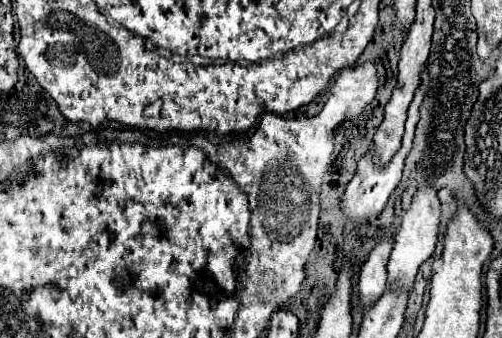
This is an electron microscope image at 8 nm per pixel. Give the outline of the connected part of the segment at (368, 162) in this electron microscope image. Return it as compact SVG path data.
M425 66L425 70L423 70L423 74L421 74L421 86L417 88L415 98L413 98L413 102L411 102L411 106L409 106L409 118L407 118L403 142L401 142L401 148L397 150L397 154L395 154L385 166L377 166L377 164L375 164L375 160L373 160L373 158L375 158L373 150L369 150L369 152L359 160L357 172L355 172L353 180L347 184L345 194L341 196L343 210L345 210L345 214L347 214L351 220L363 220L363 218L369 218L369 216L381 212L381 210L385 208L385 204L387 204L387 198L391 196L391 192L393 192L395 186L399 184L401 172L403 172L403 160L405 160L405 156L407 156L409 150L411 150L413 132L415 132L415 126L417 126L417 122L419 122L419 118L421 118L421 116L419 116L419 108L421 108L421 102L423 102L423 98L425 98L425 86L429 86L429 68L427 68L427 66Z

